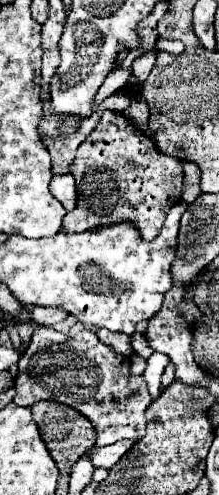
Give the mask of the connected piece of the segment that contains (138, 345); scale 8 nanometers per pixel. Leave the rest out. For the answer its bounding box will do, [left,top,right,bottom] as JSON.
[131,333,153,357]

